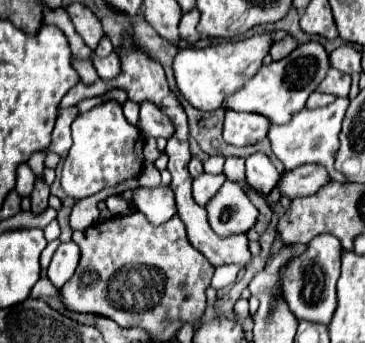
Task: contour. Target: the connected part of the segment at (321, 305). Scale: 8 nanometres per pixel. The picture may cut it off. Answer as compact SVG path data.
M318 235L308 243L308 249L292 259L286 267L284 279L282 279L282 297L288 303L290 311L296 315L296 319L314 321L328 325L334 311L336 311L336 281L340 277L340 255L342 247L338 239L332 239L332 235Z

